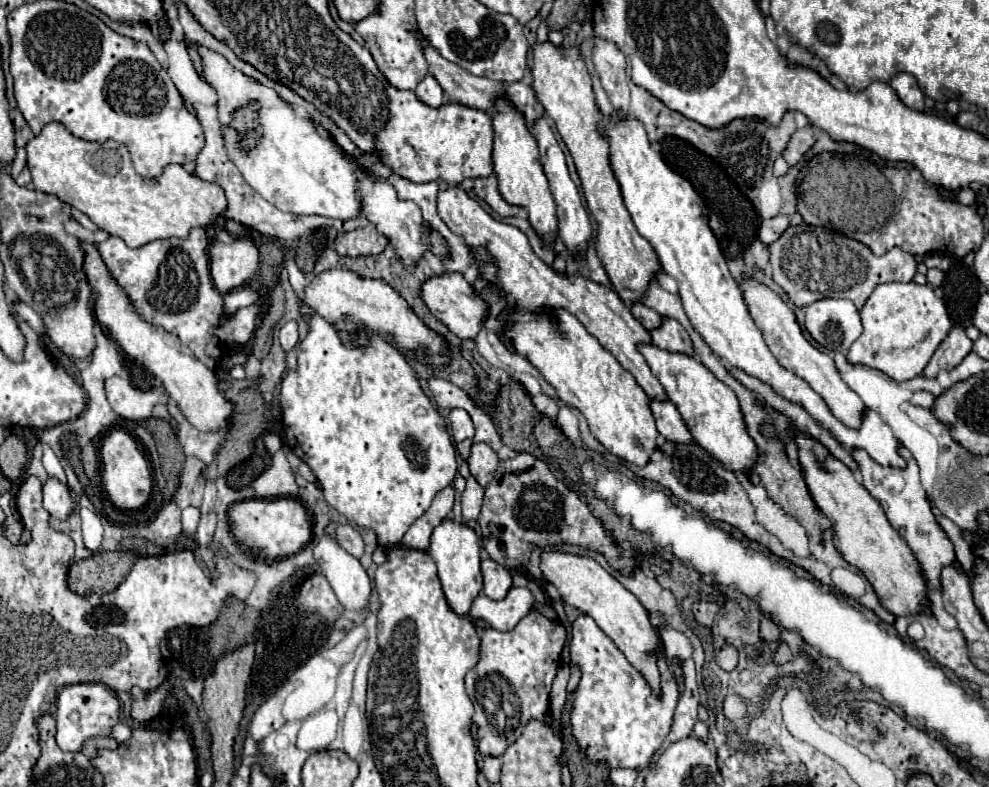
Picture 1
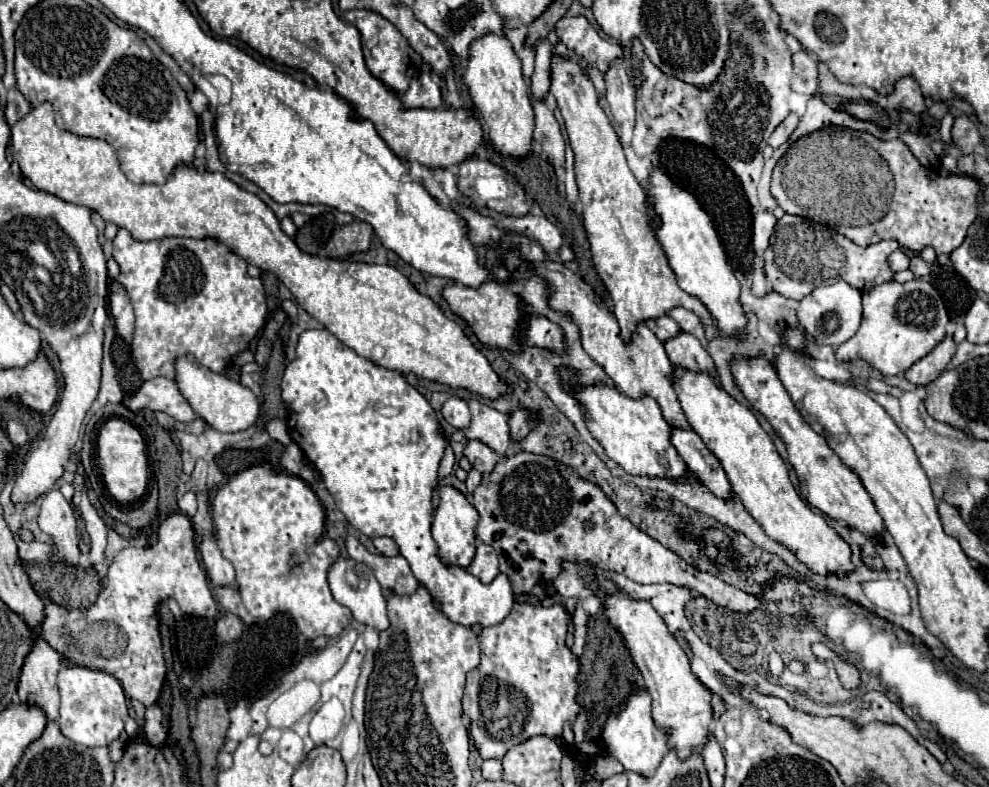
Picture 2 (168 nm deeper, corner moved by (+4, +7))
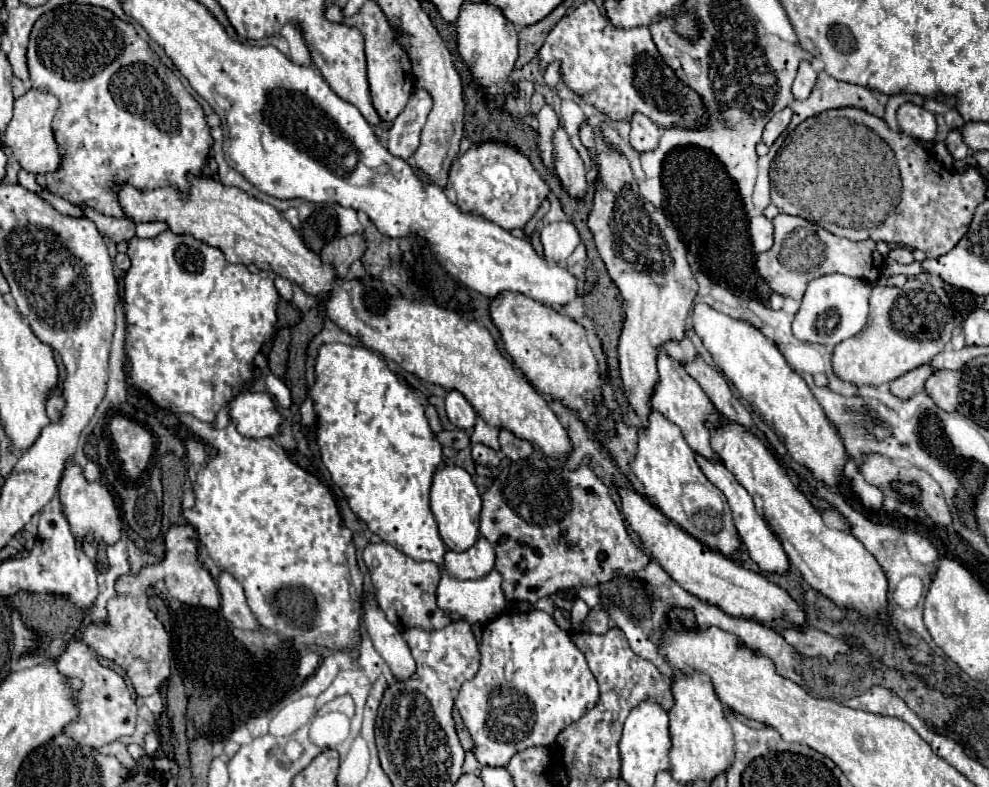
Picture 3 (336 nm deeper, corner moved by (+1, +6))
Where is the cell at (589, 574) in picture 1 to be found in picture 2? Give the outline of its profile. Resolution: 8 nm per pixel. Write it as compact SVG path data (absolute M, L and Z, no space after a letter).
M600 578L602 586L608 590L604 608L610 626L616 628L626 648L632 654L638 670L642 672L644 686L652 696L652 716L658 728L662 728L668 736L668 748L678 754L680 760L686 760L692 750L702 750L702 746L710 738L710 720L712 720L712 694L710 690L692 674L690 660L676 642L676 638L668 632L664 620L656 614L656 610L648 602L638 602L622 594L614 588L614 584L606 578Z

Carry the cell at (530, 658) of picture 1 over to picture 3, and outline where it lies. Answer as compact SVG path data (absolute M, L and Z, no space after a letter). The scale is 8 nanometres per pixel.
M533 609L527 613L505 613L483 629L479 673L461 687L455 707L459 709L463 723L475 741L473 753L477 761L481 765L501 767L507 765L515 753L527 747L553 745L557 735L567 725L575 723L583 717L583 713L595 707L597 699L597 681L589 671L581 649L573 643L567 631L559 629L549 613Z

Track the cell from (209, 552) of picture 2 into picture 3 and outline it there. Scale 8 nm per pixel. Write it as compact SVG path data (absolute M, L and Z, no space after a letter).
M219 571L217 587L221 593L221 611L225 619L229 619L235 627L241 629L259 629L259 623L255 621L251 609L247 607L243 587L229 571Z

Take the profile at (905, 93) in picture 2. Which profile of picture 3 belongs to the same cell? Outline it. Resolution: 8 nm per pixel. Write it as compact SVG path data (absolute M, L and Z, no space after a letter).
M907 101L897 109L897 121L903 133L917 137L921 141L935 141L937 135L937 123L935 115L927 109Z

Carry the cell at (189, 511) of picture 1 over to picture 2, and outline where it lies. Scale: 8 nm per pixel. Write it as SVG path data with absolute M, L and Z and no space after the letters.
M186 492L186 494L178 500L180 512L186 514L186 516L190 516L190 518L196 514L196 504L198 504L198 500L196 500L196 494L194 494L194 492Z

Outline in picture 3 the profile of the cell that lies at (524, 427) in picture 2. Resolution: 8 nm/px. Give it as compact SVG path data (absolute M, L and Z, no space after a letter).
M501 429L499 433L499 443L501 443L501 451L505 457L517 461L517 459L525 459L531 455L533 451L533 445L525 439L519 439L515 437L509 429Z

